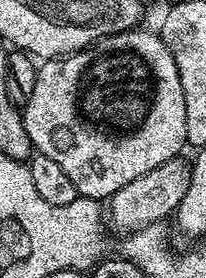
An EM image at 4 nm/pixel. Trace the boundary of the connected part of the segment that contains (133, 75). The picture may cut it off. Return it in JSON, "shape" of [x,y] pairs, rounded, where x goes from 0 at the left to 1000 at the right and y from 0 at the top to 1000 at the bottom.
{"shape":[[[665,97],[631,112],[558,119],[495,137],[432,176],[393,176],[383,191],[335,191],[320,205],[218,216],[175,252],[165,327],[146,356],[107,381],[126,471],[146,482],[160,540],[291,590],[301,615],[340,629],[369,691],[393,709],[447,709],[481,727],[544,712],[612,658],[636,658],[680,629],[743,615],[748,601],[782,597],[811,576],[874,565],[893,550],[888,536],[903,536],[903,356],[883,345],[883,284],[864,284],[864,227],[845,227],[845,198],[825,198],[825,169],[786,155],[772,115],[738,108],[733,119],[699,101]]]}

